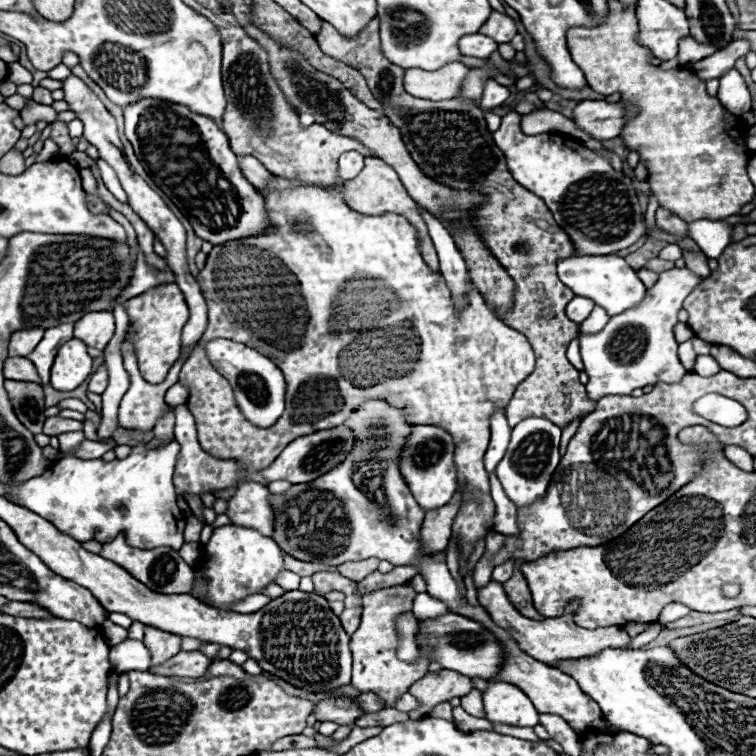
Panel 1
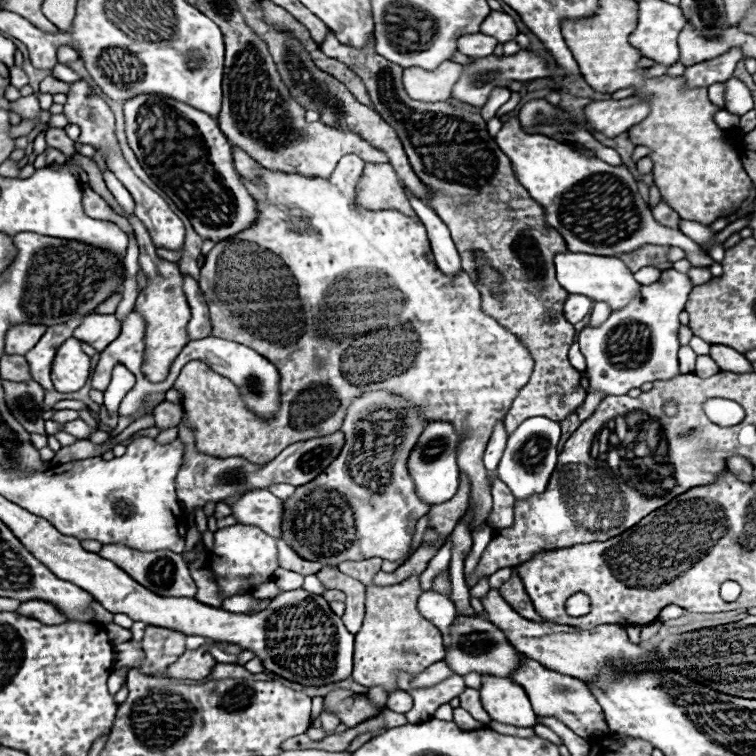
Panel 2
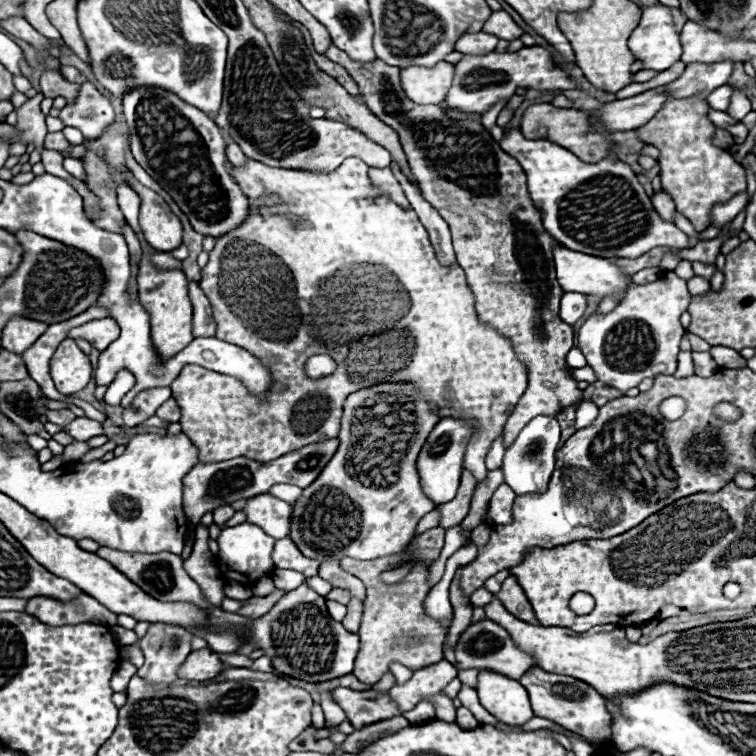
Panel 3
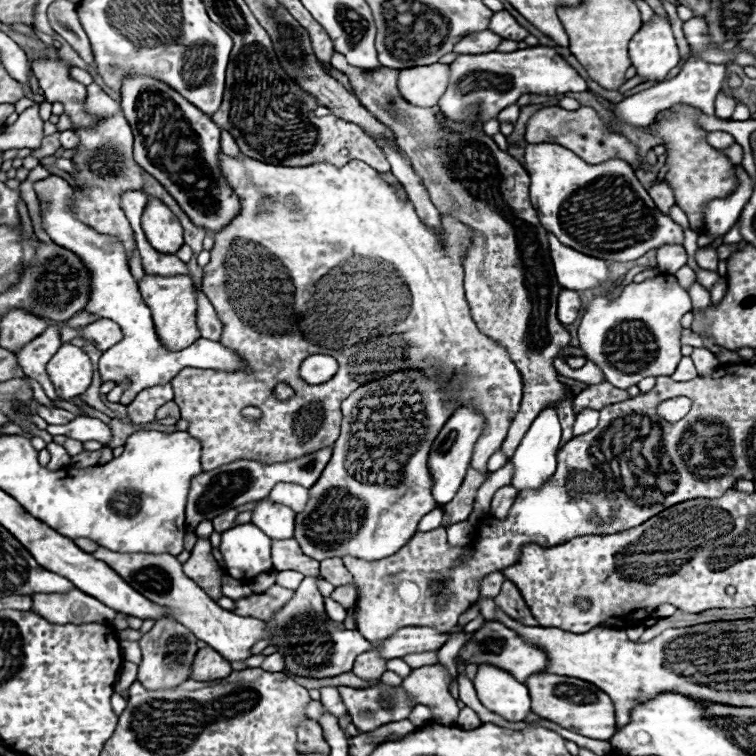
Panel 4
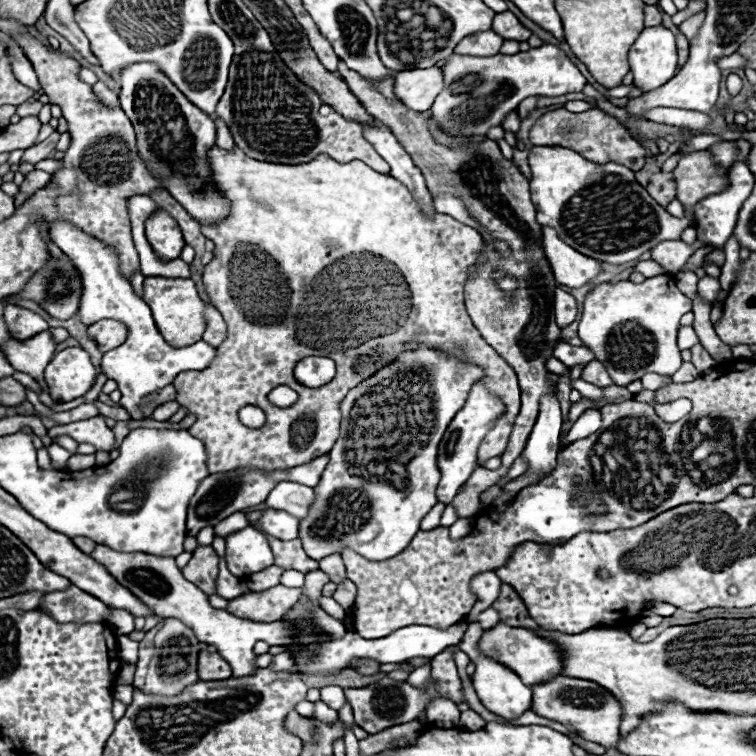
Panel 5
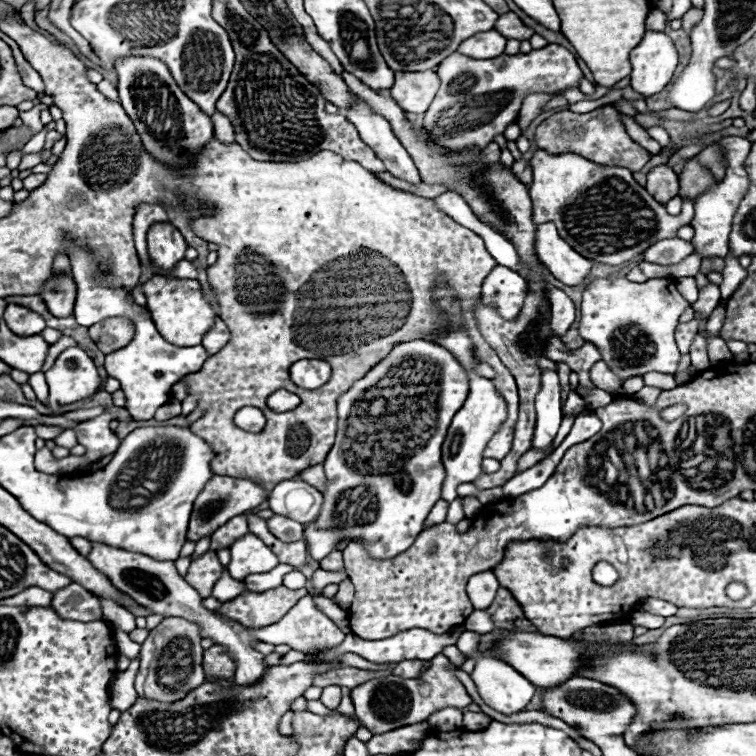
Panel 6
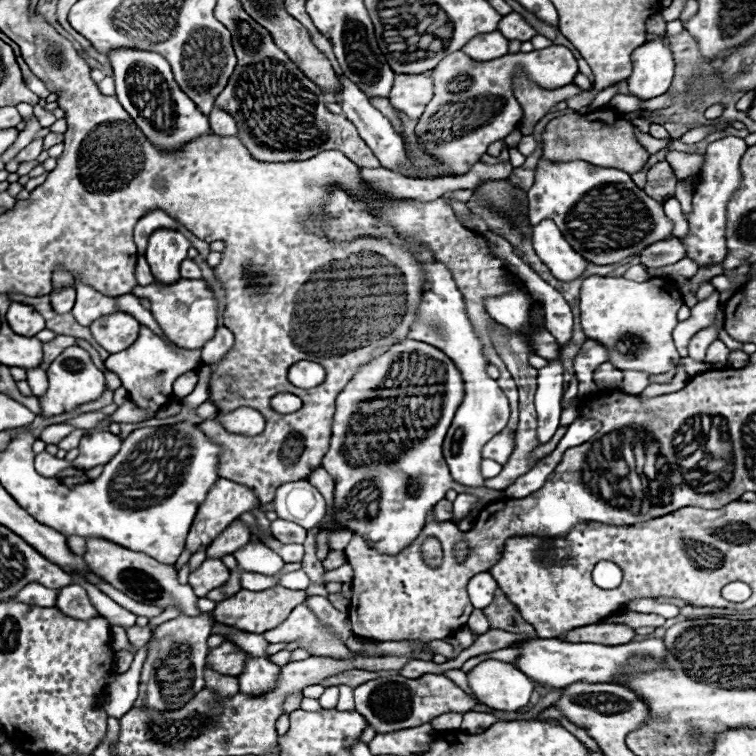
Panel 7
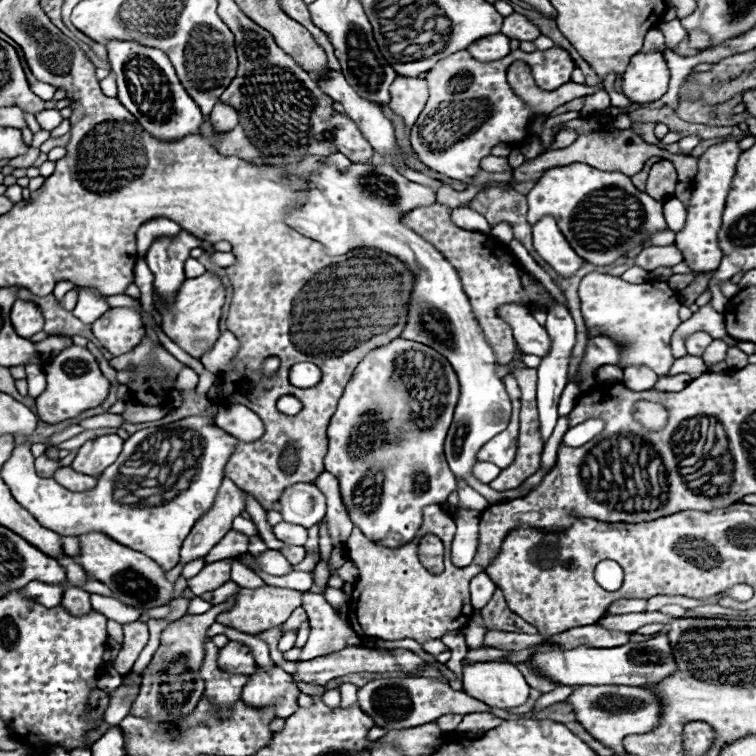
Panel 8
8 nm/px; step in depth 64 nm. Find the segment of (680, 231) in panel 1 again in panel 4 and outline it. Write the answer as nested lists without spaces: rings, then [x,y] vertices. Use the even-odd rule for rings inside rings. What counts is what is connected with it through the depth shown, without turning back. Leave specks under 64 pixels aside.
[[[656,180],[656,182],[652,184],[652,188],[648,190],[648,194],[650,194],[652,200],[656,202],[658,210],[664,212],[664,214],[668,214],[668,210],[674,206],[674,194],[672,194],[670,186],[668,186],[664,180]]]

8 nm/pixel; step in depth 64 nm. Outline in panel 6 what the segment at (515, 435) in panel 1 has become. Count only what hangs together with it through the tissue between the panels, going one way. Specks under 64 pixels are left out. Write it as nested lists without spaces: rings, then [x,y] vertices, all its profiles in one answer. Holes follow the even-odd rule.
[[[542,370],[542,386],[536,394],[536,430],[532,448],[548,448],[554,440],[560,420],[562,420],[562,402],[560,402],[560,378],[556,370]]]

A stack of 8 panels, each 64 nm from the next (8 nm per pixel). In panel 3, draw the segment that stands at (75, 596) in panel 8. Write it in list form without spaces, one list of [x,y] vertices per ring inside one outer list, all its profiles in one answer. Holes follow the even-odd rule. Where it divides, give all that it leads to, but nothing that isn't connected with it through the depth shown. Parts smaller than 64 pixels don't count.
[[[78,594],[74,602],[54,602],[54,598],[30,598],[26,612],[38,616],[42,622],[50,626],[84,624],[84,622],[114,626],[118,616],[106,610],[106,606],[102,606],[88,594]]]

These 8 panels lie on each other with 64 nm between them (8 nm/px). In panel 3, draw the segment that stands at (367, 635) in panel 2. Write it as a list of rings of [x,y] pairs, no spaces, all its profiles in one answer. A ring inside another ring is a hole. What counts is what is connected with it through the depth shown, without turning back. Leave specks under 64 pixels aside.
[[[432,528],[426,530],[424,534],[418,534],[410,546],[404,552],[398,552],[390,558],[376,558],[370,562],[358,562],[354,558],[342,558],[340,566],[360,578],[366,586],[366,600],[364,600],[364,614],[362,614],[362,624],[360,624],[360,642],[362,648],[356,656],[354,670],[352,674],[366,684],[376,684],[386,672],[390,662],[400,662],[408,666],[410,670],[420,670],[426,666],[432,666],[444,658],[442,654],[442,644],[448,632],[450,622],[440,622],[434,620],[426,614],[424,610],[424,598],[428,596],[428,574],[430,566],[440,558],[442,546],[444,546],[444,532],[442,528]],[[412,564],[410,572],[406,578],[402,578],[396,584],[384,584],[380,580],[380,574],[398,566]]]

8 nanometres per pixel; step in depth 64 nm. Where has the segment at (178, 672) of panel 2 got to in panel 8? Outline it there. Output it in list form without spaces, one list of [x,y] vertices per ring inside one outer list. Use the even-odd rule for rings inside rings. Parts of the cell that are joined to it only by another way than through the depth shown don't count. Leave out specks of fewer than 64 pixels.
[[[228,642],[218,652],[218,666],[220,670],[232,672],[232,674],[252,674],[256,660],[252,656],[252,650],[242,642]]]

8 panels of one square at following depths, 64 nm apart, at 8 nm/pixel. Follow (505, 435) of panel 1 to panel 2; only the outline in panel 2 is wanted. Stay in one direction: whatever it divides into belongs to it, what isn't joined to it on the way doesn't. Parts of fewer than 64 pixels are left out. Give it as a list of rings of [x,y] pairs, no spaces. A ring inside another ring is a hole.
[[[498,422],[496,428],[494,428],[494,432],[492,432],[492,438],[488,442],[488,448],[484,452],[484,464],[486,464],[488,472],[496,472],[498,462],[502,458],[502,450],[506,448],[506,440],[508,440],[508,436],[506,436],[504,424]]]

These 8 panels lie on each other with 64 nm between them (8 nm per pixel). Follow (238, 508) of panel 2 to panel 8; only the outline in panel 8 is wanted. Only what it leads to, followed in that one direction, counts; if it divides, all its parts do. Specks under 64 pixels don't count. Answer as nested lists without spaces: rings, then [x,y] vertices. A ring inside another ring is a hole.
[[[280,522],[272,530],[274,530],[274,536],[286,544],[292,544],[292,546],[304,546],[306,544],[306,528],[304,526]]]

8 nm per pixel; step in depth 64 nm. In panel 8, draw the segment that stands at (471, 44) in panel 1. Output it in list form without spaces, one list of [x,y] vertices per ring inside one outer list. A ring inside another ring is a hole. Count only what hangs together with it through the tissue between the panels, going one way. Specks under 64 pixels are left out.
[[[492,34],[476,40],[472,46],[468,46],[468,52],[480,62],[502,60],[506,54],[510,54],[510,38],[504,34]]]

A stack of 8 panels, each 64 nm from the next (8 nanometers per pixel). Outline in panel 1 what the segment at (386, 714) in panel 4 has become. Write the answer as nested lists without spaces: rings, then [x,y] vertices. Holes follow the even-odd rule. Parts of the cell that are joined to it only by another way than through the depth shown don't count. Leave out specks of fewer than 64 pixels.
[[[336,696],[336,698],[328,698],[328,700],[318,702],[314,714],[320,722],[332,720],[342,726],[342,724],[352,724],[354,718],[360,718],[364,714],[364,710],[356,704],[356,698]]]

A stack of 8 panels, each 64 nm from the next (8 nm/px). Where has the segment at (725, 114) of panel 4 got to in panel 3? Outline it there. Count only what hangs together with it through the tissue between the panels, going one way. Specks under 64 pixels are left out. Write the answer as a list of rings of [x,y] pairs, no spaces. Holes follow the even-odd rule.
[[[723,85],[710,93],[707,101],[710,107],[715,110],[727,112],[732,95],[732,88],[728,85]]]

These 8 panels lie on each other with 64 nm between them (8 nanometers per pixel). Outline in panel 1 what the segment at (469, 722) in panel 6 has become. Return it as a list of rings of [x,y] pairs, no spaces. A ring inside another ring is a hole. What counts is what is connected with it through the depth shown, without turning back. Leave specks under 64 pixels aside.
[[[460,706],[454,708],[454,724],[462,732],[474,732],[474,730],[492,730],[492,724],[486,718],[474,718],[468,712],[464,712]]]

